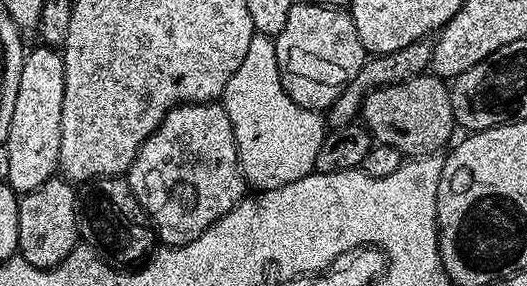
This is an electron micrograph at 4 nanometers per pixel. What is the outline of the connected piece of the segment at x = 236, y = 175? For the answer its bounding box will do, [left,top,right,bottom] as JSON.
[125,103,248,246]

